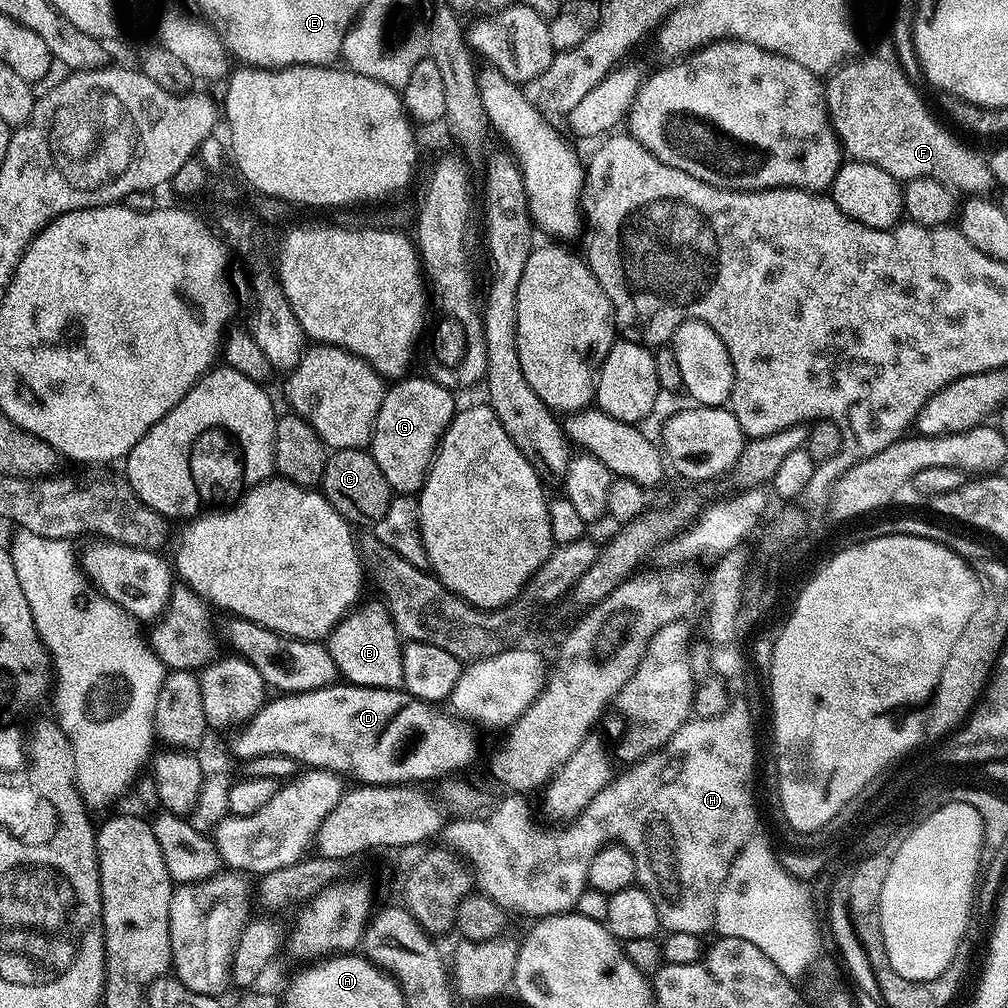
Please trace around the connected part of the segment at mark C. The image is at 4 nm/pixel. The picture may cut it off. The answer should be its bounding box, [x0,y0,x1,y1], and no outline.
[319,448,393,526]

